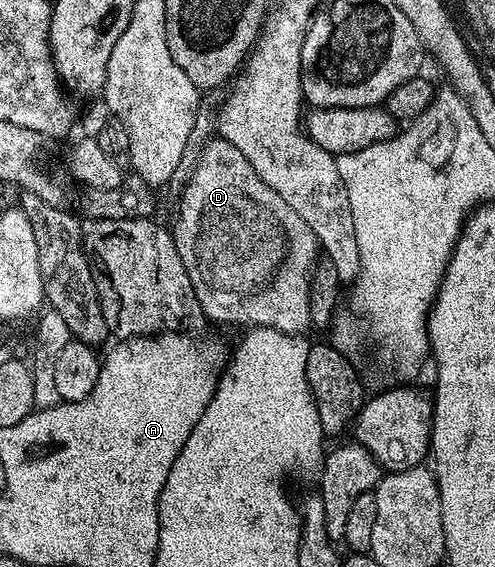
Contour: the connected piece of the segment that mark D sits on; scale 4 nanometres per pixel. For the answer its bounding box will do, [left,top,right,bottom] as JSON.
[170,138,318,336]

